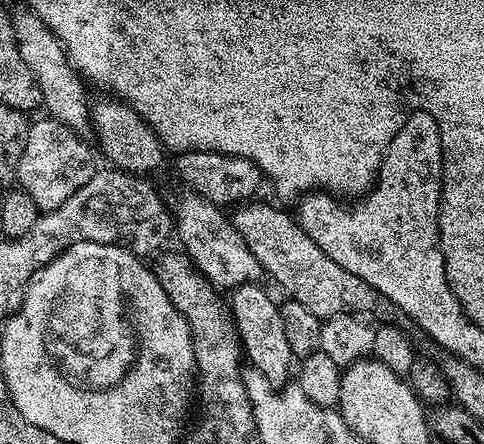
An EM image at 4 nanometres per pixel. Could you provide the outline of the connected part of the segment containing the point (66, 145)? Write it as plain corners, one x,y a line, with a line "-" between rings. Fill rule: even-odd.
43,118
34,120
28,130
28,138
24,142
24,154
20,154
20,166
16,177
16,184
28,197
32,198
39,213
56,210
56,206
64,206
88,178
92,178
96,171
94,165
95,149
85,144
79,133
70,129
58,120

